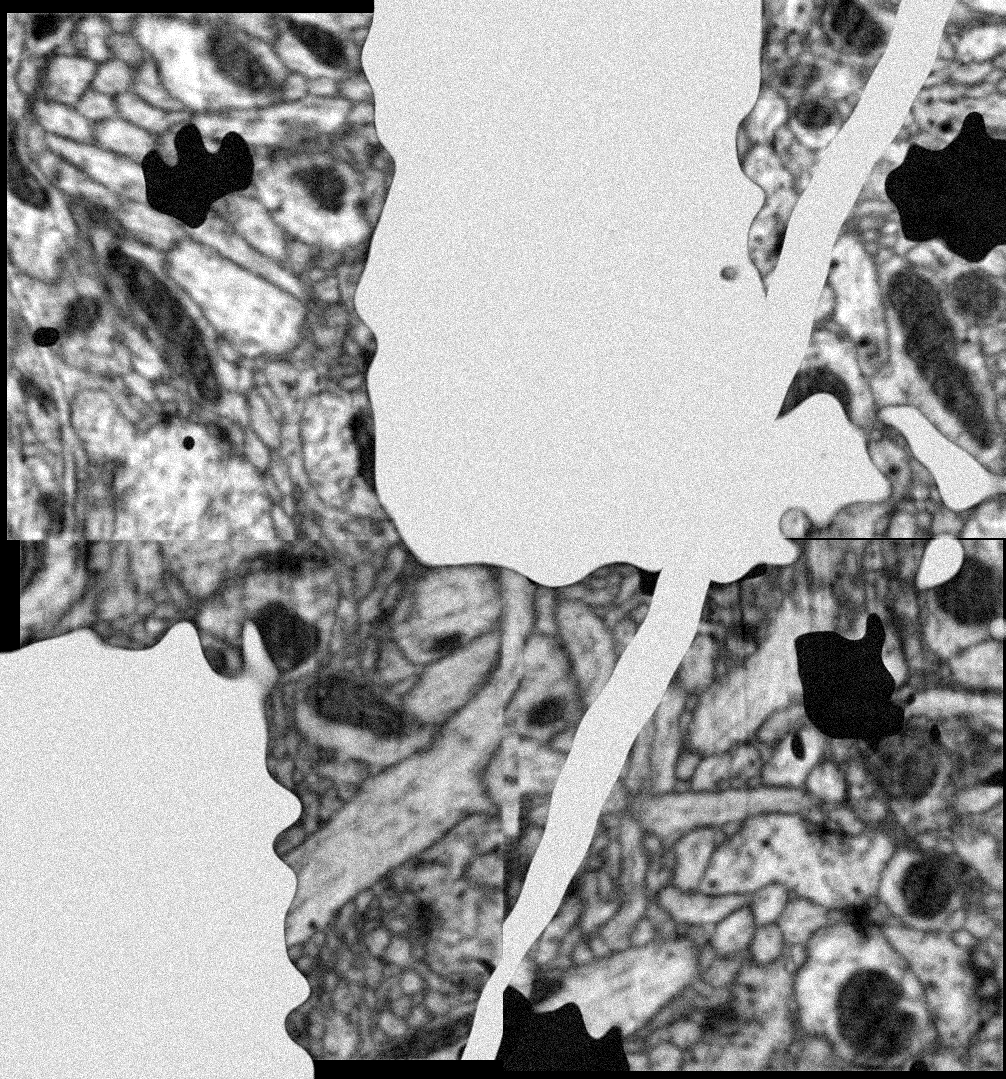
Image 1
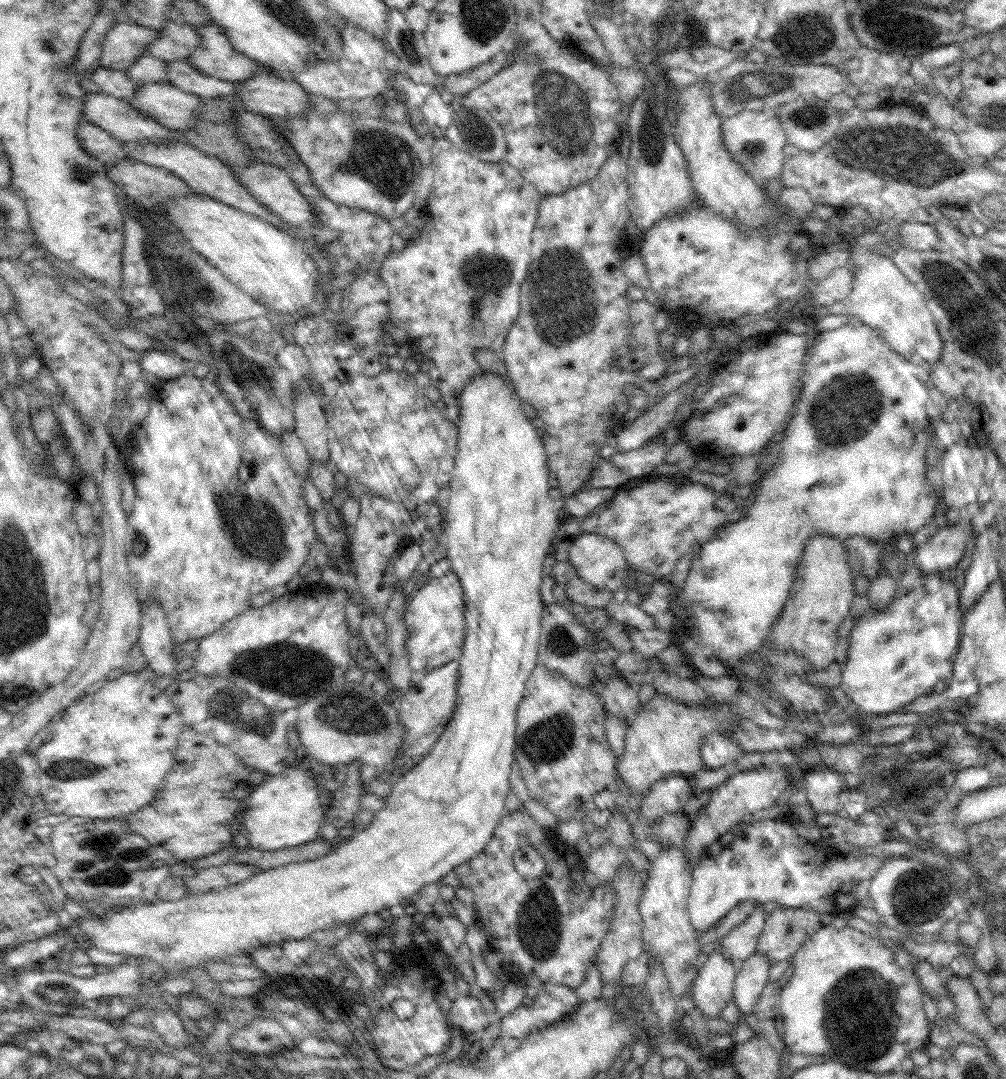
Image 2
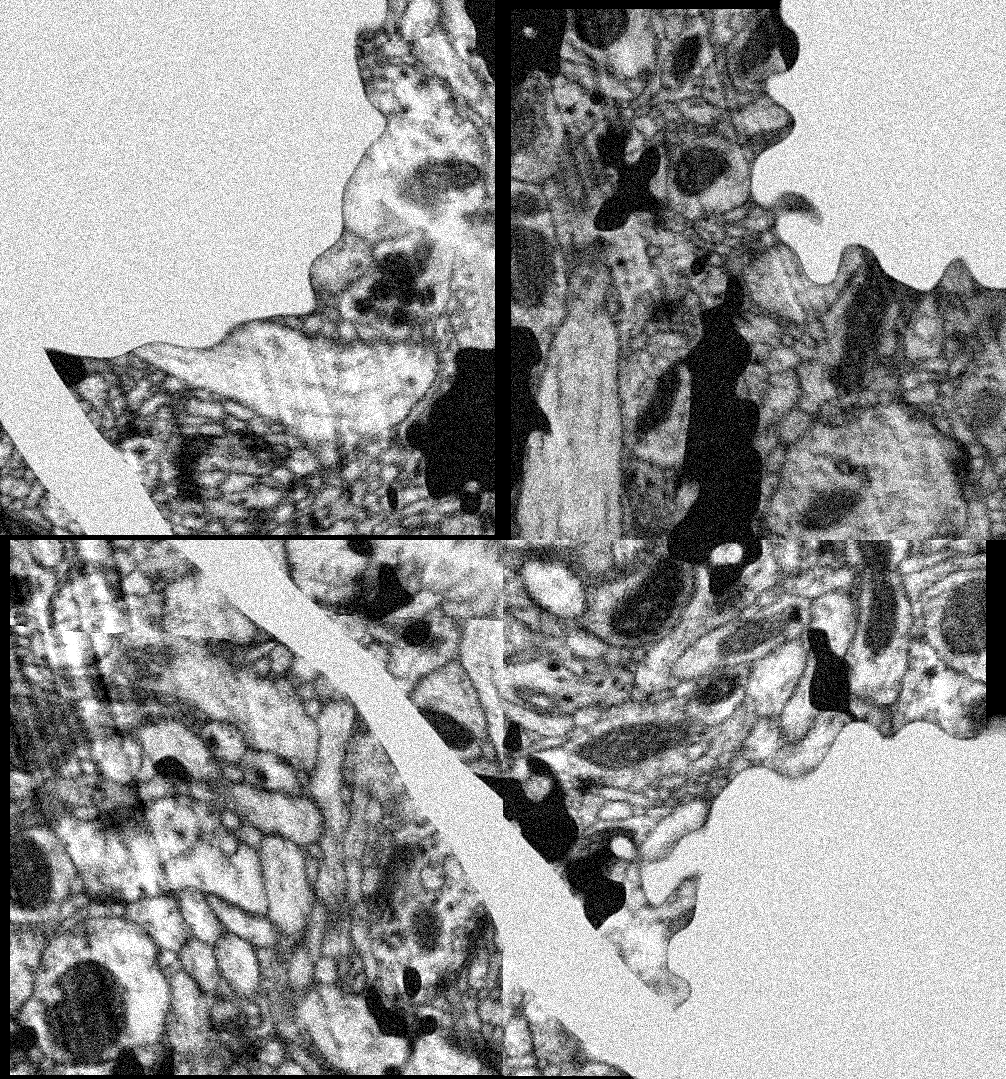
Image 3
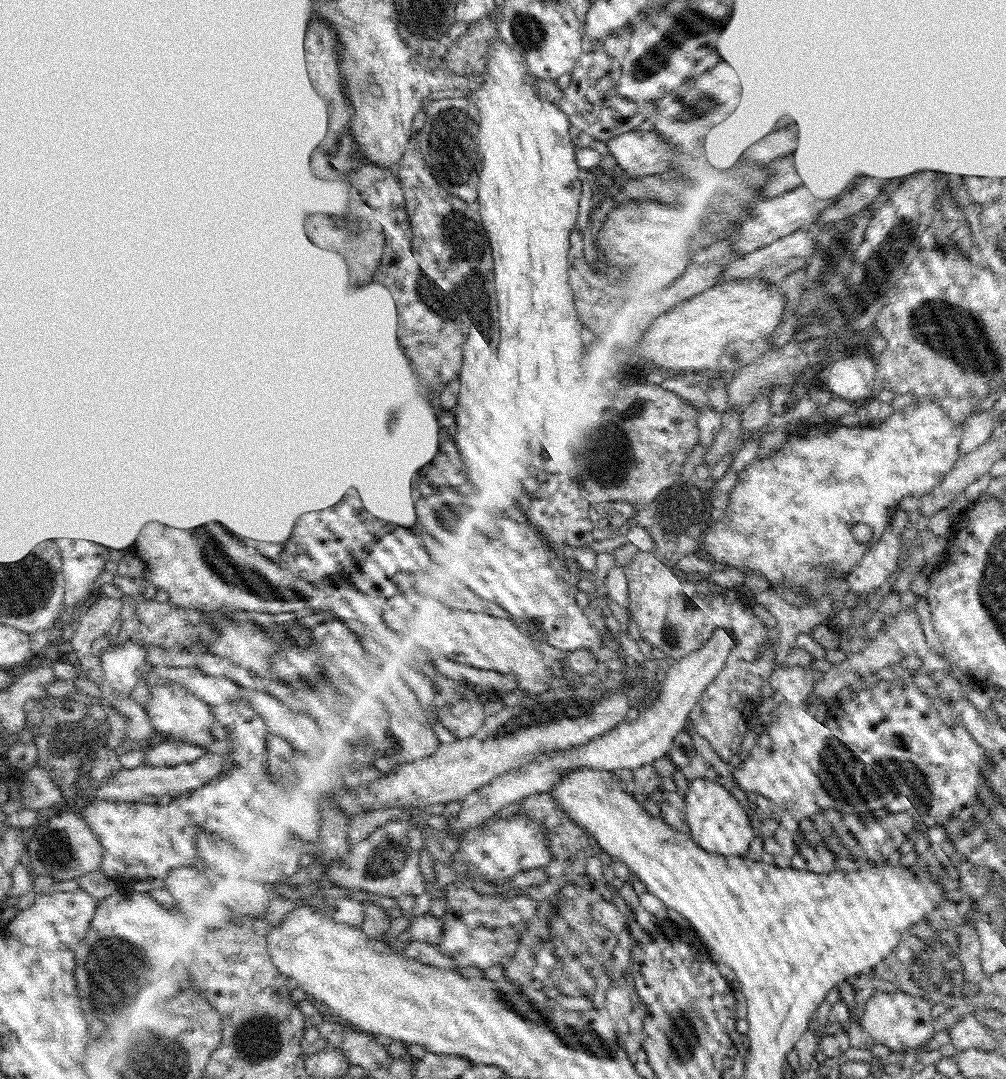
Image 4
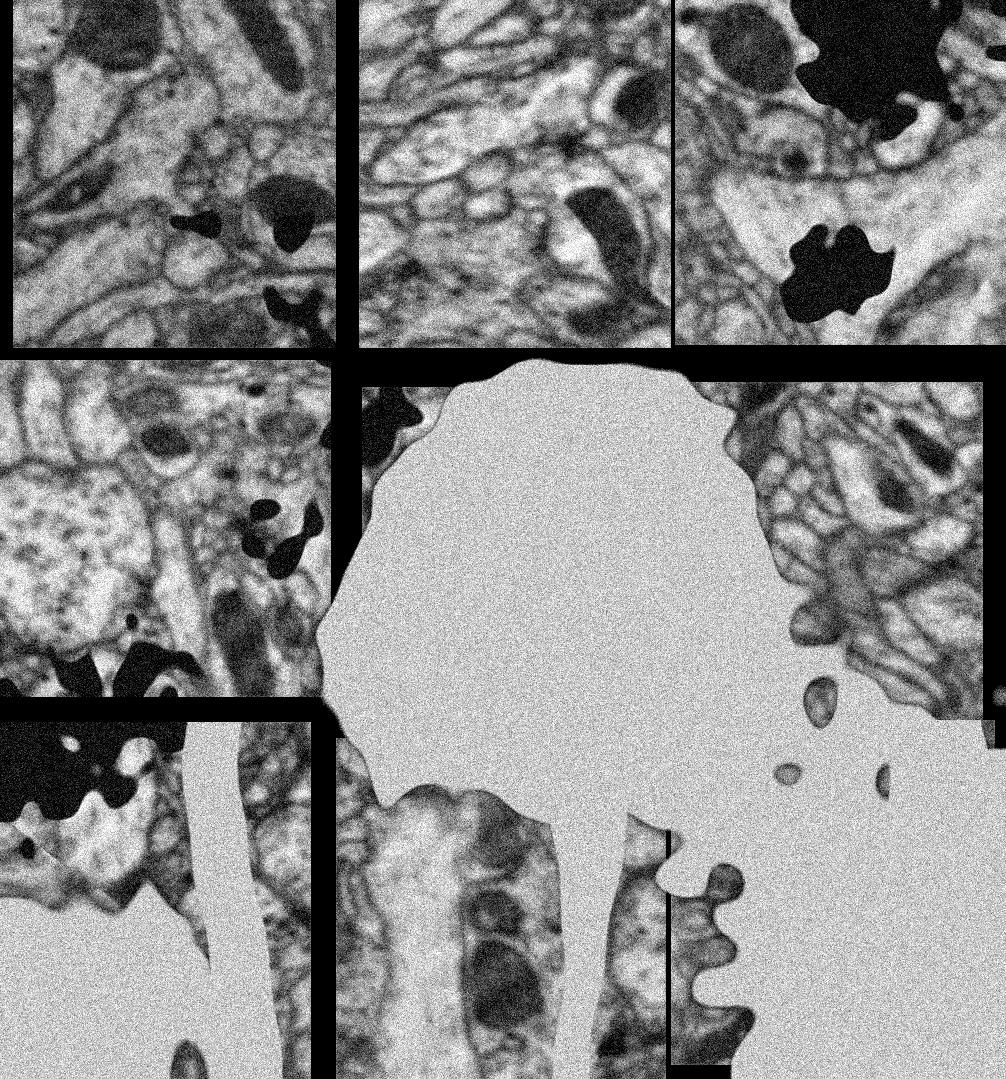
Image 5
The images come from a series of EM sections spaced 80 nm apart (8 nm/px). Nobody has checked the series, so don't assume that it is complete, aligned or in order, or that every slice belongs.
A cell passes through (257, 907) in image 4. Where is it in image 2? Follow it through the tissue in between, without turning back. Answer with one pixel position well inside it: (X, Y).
(714, 987)

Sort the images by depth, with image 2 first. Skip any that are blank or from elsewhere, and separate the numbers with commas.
2, 3, 1, 5, 4

